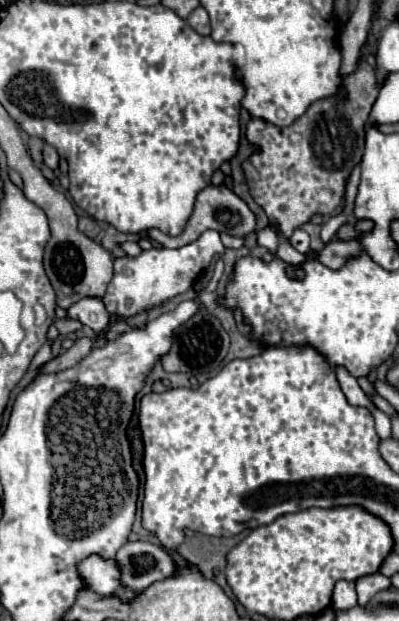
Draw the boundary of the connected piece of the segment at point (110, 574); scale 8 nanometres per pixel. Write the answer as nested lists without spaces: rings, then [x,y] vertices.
[[[88,557],[80,563],[80,577],[84,577],[86,589],[92,589],[100,595],[120,595],[120,599],[132,599],[134,591],[120,589],[120,573],[116,573],[114,561],[104,561],[100,557]]]

